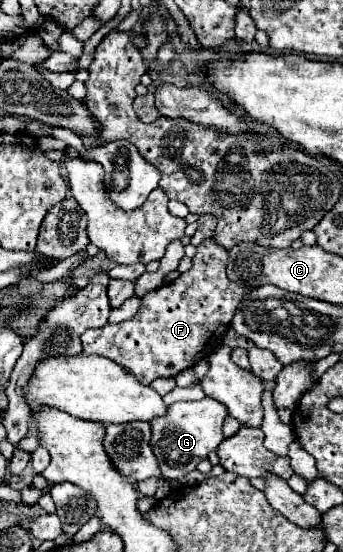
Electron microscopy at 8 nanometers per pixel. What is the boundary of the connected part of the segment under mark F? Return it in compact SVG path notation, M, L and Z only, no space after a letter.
M214 239L198 245L190 271L182 273L168 285L148 291L142 297L138 313L124 323L108 323L102 329L90 329L82 335L86 355L96 353L116 361L132 371L144 385L156 377L176 377L180 371L194 367L222 345L238 303L252 287L236 285L226 275L228 251Z

